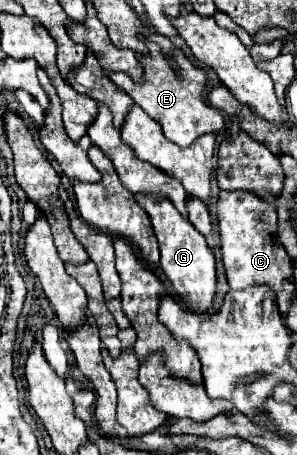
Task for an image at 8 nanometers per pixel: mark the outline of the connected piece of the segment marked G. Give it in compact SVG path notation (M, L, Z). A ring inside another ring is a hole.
M136 193L136 203L146 209L150 221L154 225L154 233L160 243L160 265L172 283L178 297L194 311L206 311L212 305L214 291L216 291L216 267L214 267L214 253L208 247L206 239L194 229L194 225L184 219L178 209L166 197L156 197L150 193Z

